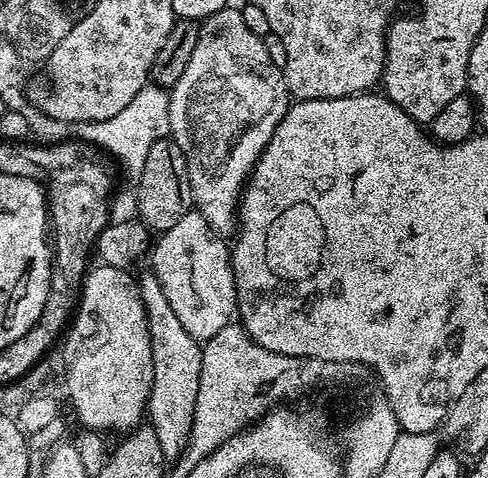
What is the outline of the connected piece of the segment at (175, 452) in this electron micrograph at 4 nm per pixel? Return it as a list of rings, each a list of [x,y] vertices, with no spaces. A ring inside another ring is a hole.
[[[145,273],[137,279],[139,297],[147,313],[147,331],[151,337],[151,361],[153,380],[147,408],[147,423],[155,429],[159,437],[159,447],[163,449],[166,460],[180,460],[189,444],[192,425],[195,421],[195,405],[199,397],[199,373],[203,369],[201,360],[202,344],[179,322],[179,317],[163,293],[163,285],[152,273]]]

